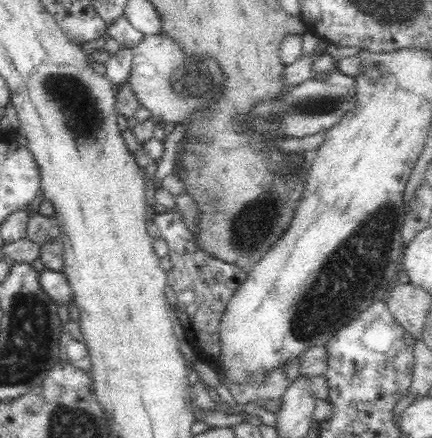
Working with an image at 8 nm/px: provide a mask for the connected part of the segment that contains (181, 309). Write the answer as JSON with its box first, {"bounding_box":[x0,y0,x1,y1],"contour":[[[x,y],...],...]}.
{"bounding_box":[153,209,248,366],"contour":[[[178,209],[167,210],[153,219],[160,229],[161,237],[167,242],[167,256],[172,263],[167,271],[167,284],[176,296],[176,303],[172,306],[173,313],[198,360],[215,366],[221,361],[219,321],[227,311],[232,295],[235,295],[239,286],[248,278],[248,270],[206,255],[204,249],[196,247],[194,235],[184,226],[182,219],[182,213]]]}

